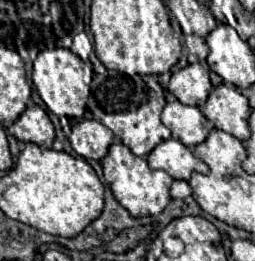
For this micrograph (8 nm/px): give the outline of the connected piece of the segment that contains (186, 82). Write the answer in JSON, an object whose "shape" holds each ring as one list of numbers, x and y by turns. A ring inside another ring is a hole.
{"shape":[[188,64,186,68,182,68,176,74,172,74,168,90,182,104,200,108,200,106,204,106,210,90,212,90,208,70,204,70,202,64]]}

